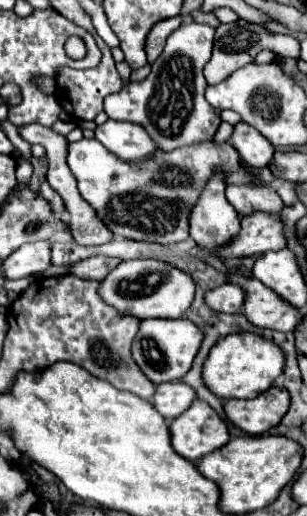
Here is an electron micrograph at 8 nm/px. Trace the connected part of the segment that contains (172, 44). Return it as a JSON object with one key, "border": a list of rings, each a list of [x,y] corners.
{"border":[[[184,21],[182,27],[170,35],[162,55],[152,63],[152,71],[144,81],[128,83],[122,87],[122,91],[104,99],[104,111],[108,117],[118,121],[134,121],[146,127],[162,151],[210,141],[220,125],[220,115],[204,99],[204,89],[208,83],[202,75],[202,69],[212,55],[212,41],[214,27]]]}

